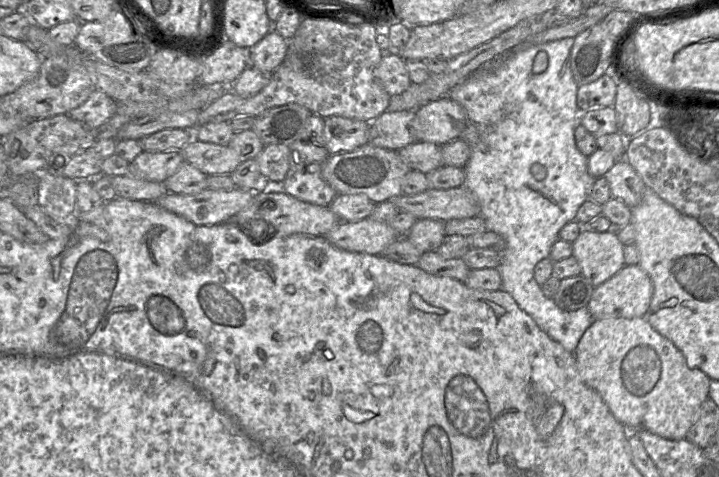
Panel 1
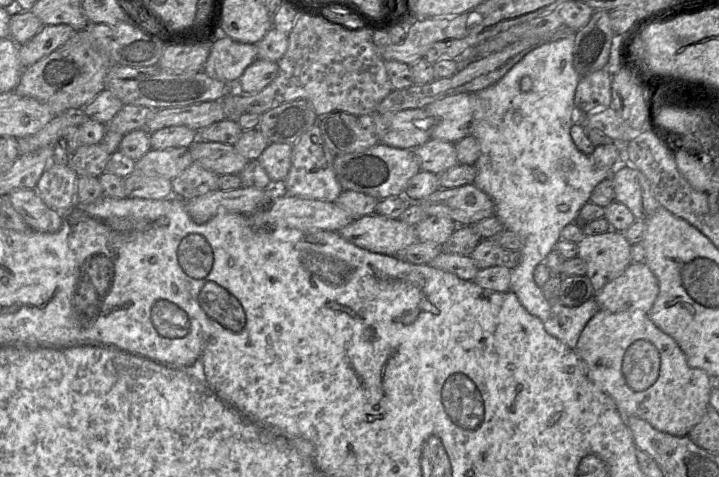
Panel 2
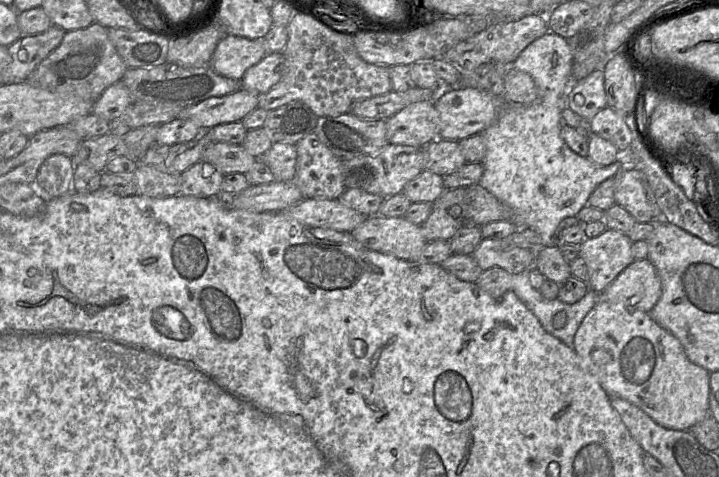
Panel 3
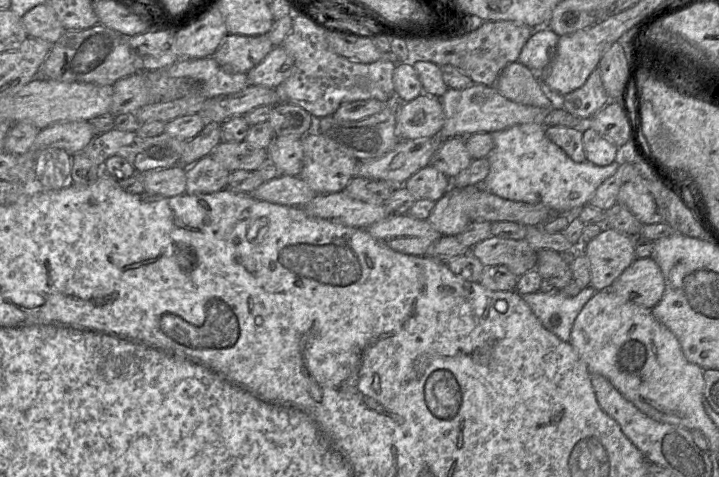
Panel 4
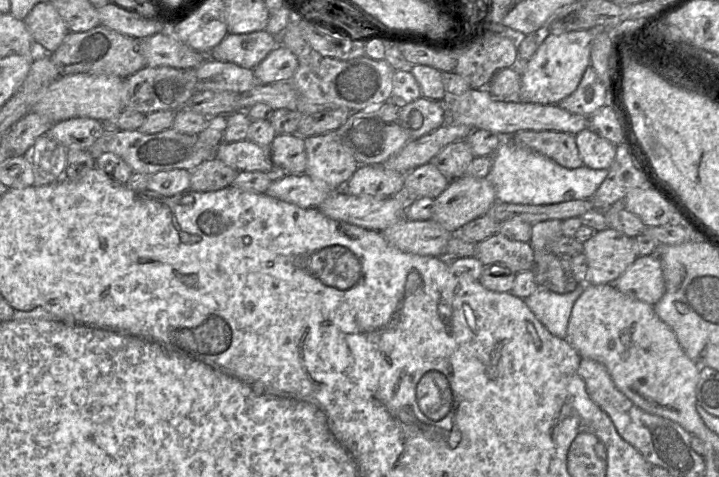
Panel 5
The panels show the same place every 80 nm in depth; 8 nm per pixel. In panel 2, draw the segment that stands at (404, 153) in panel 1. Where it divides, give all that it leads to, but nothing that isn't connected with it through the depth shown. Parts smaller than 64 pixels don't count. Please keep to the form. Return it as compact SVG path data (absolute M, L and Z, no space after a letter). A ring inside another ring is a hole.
M429 139L414 149L422 171L435 175L458 164L455 143L440 139Z

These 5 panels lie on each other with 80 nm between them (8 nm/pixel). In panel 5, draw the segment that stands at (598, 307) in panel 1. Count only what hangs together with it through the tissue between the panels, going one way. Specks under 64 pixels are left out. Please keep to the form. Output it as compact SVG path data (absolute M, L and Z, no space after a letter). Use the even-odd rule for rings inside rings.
M657 254L638 256L613 283L625 295L654 306L666 291L661 262Z

